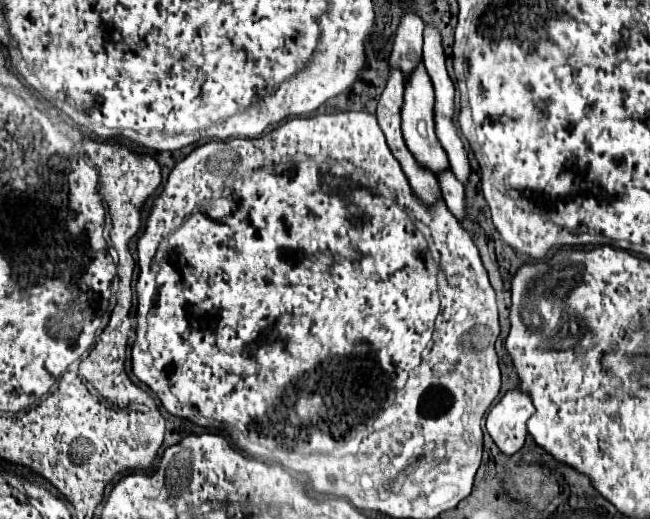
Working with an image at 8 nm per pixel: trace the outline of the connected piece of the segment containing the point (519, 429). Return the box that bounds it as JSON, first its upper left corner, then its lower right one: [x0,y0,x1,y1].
[486,388,532,454]

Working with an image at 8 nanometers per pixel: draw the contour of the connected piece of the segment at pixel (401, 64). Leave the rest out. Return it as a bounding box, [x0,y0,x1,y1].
[390,14,424,84]

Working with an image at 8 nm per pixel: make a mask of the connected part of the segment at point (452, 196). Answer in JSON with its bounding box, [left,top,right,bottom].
[438,170,466,222]

